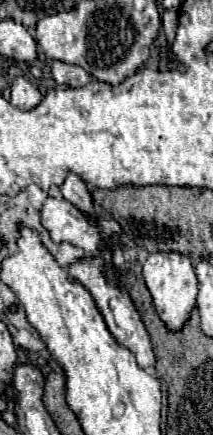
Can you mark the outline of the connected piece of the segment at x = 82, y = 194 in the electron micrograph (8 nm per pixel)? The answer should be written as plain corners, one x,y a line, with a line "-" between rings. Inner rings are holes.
69,174
65,178
65,182
59,186
59,190
61,190
63,198
69,200
69,202
73,202
79,210
83,210
87,214
95,214
91,194
89,194
85,182
81,178
77,178
77,174

